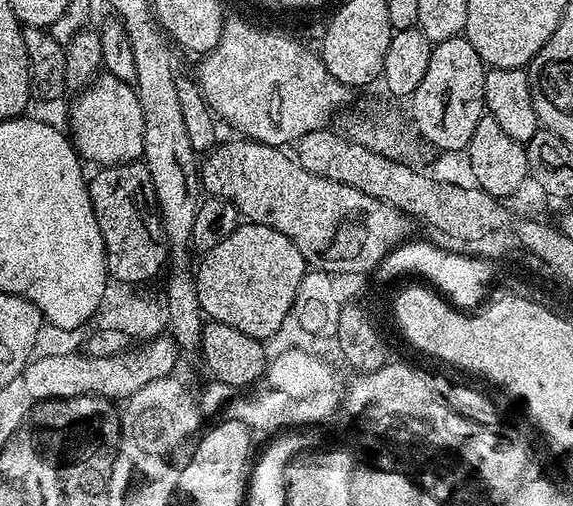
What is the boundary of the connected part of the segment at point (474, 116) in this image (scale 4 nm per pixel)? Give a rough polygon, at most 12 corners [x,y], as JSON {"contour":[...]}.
{"contour":[[468,38],[437,41],[412,93],[436,149],[467,150],[485,116],[483,59]]}

